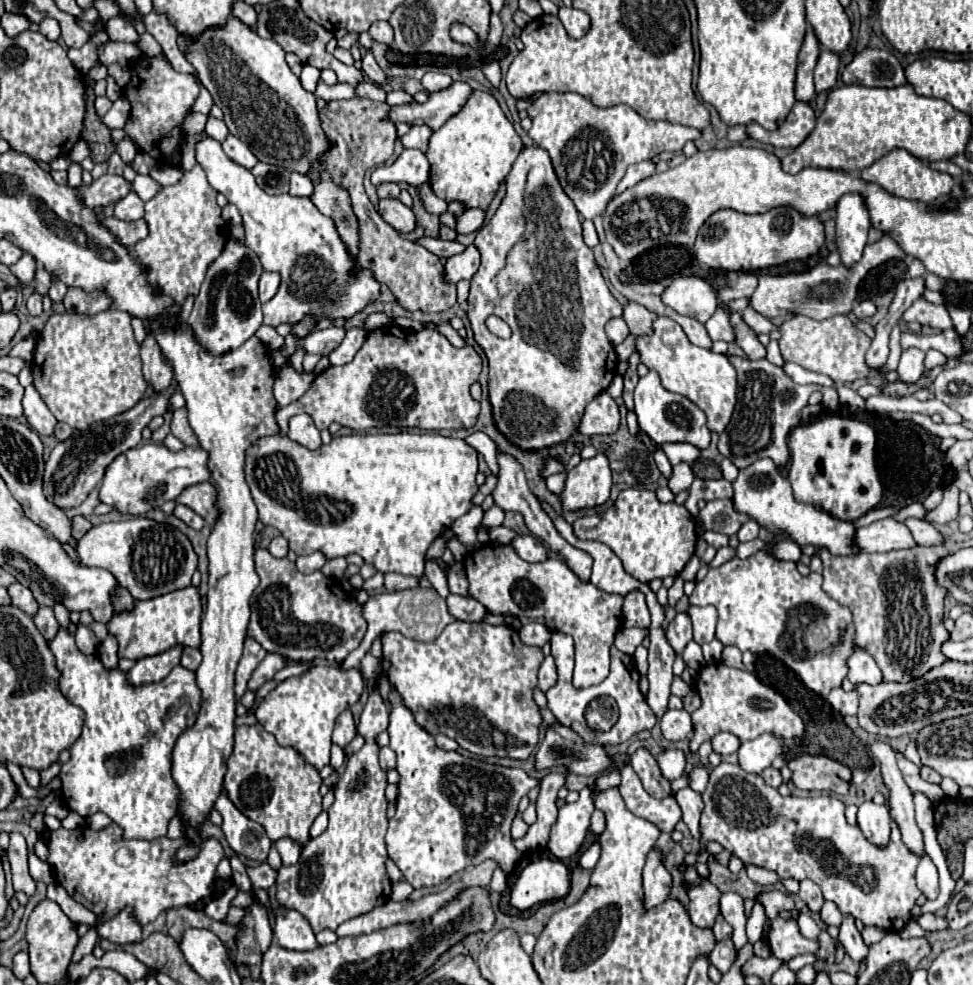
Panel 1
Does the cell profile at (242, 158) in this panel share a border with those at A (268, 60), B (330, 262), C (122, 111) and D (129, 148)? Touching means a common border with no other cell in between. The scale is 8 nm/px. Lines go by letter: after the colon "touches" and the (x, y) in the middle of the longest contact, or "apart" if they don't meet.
A: touches (246, 144)
B: touches (232, 159)
C: apart
D: apart

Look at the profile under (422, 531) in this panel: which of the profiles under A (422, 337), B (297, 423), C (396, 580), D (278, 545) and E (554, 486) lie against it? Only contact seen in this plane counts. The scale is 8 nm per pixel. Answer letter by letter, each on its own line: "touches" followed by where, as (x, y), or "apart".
A: touches (419, 430)
B: touches (301, 444)
C: touches (402, 574)
D: touches (286, 540)
E: apart

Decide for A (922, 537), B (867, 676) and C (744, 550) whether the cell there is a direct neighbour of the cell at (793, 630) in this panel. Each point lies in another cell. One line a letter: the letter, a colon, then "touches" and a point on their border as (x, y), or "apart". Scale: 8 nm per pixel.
A: apart
B: touches (847, 660)
C: touches (751, 554)

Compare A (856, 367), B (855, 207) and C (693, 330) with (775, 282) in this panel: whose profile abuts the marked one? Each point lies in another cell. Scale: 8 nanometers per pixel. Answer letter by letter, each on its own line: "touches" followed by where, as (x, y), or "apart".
A: touches (816, 319)
B: touches (854, 263)
C: apart

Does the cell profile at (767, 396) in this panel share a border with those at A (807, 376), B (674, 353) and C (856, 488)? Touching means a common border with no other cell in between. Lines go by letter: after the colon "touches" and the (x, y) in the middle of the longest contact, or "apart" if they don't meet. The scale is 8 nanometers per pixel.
A: touches (789, 377)
B: touches (736, 391)
C: touches (788, 445)

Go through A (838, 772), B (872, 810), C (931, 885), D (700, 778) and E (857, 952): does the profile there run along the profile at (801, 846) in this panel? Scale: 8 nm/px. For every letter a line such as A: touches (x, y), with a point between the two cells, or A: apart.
A: touches (827, 793)
B: touches (873, 843)
C: touches (915, 878)
D: touches (707, 782)
E: touches (851, 914)

